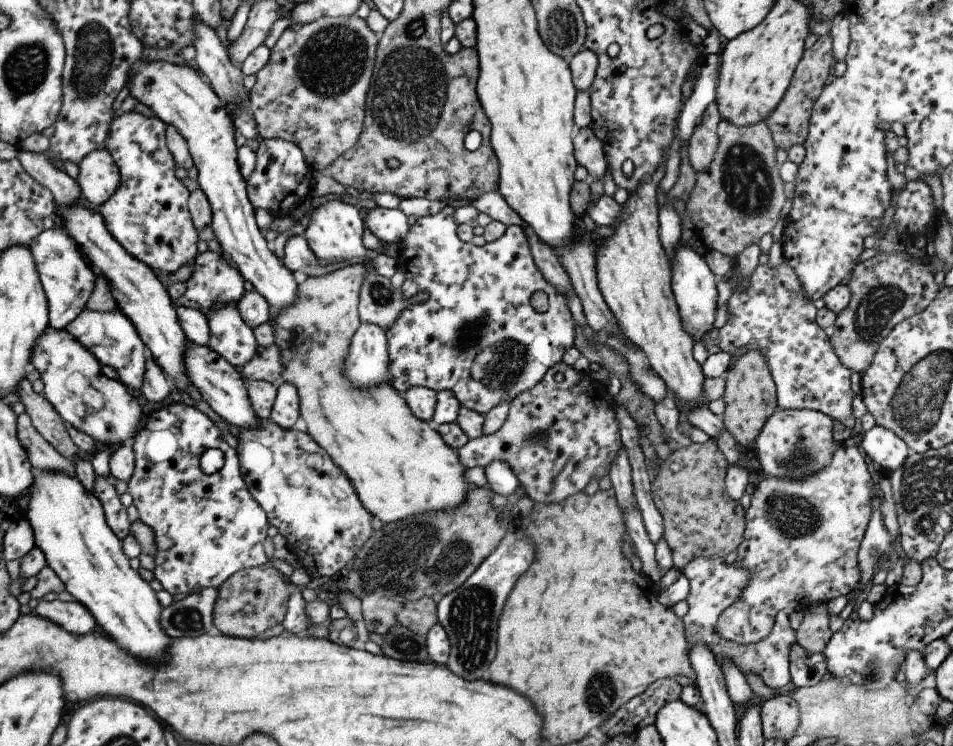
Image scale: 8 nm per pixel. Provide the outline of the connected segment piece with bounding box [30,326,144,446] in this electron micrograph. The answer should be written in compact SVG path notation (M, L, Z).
M48 326L48 332L36 339L31 351L30 368L40 372L43 395L69 426L108 446L132 443L133 436L142 428L140 417L144 412L119 380L102 373L100 361L75 336L66 329Z

